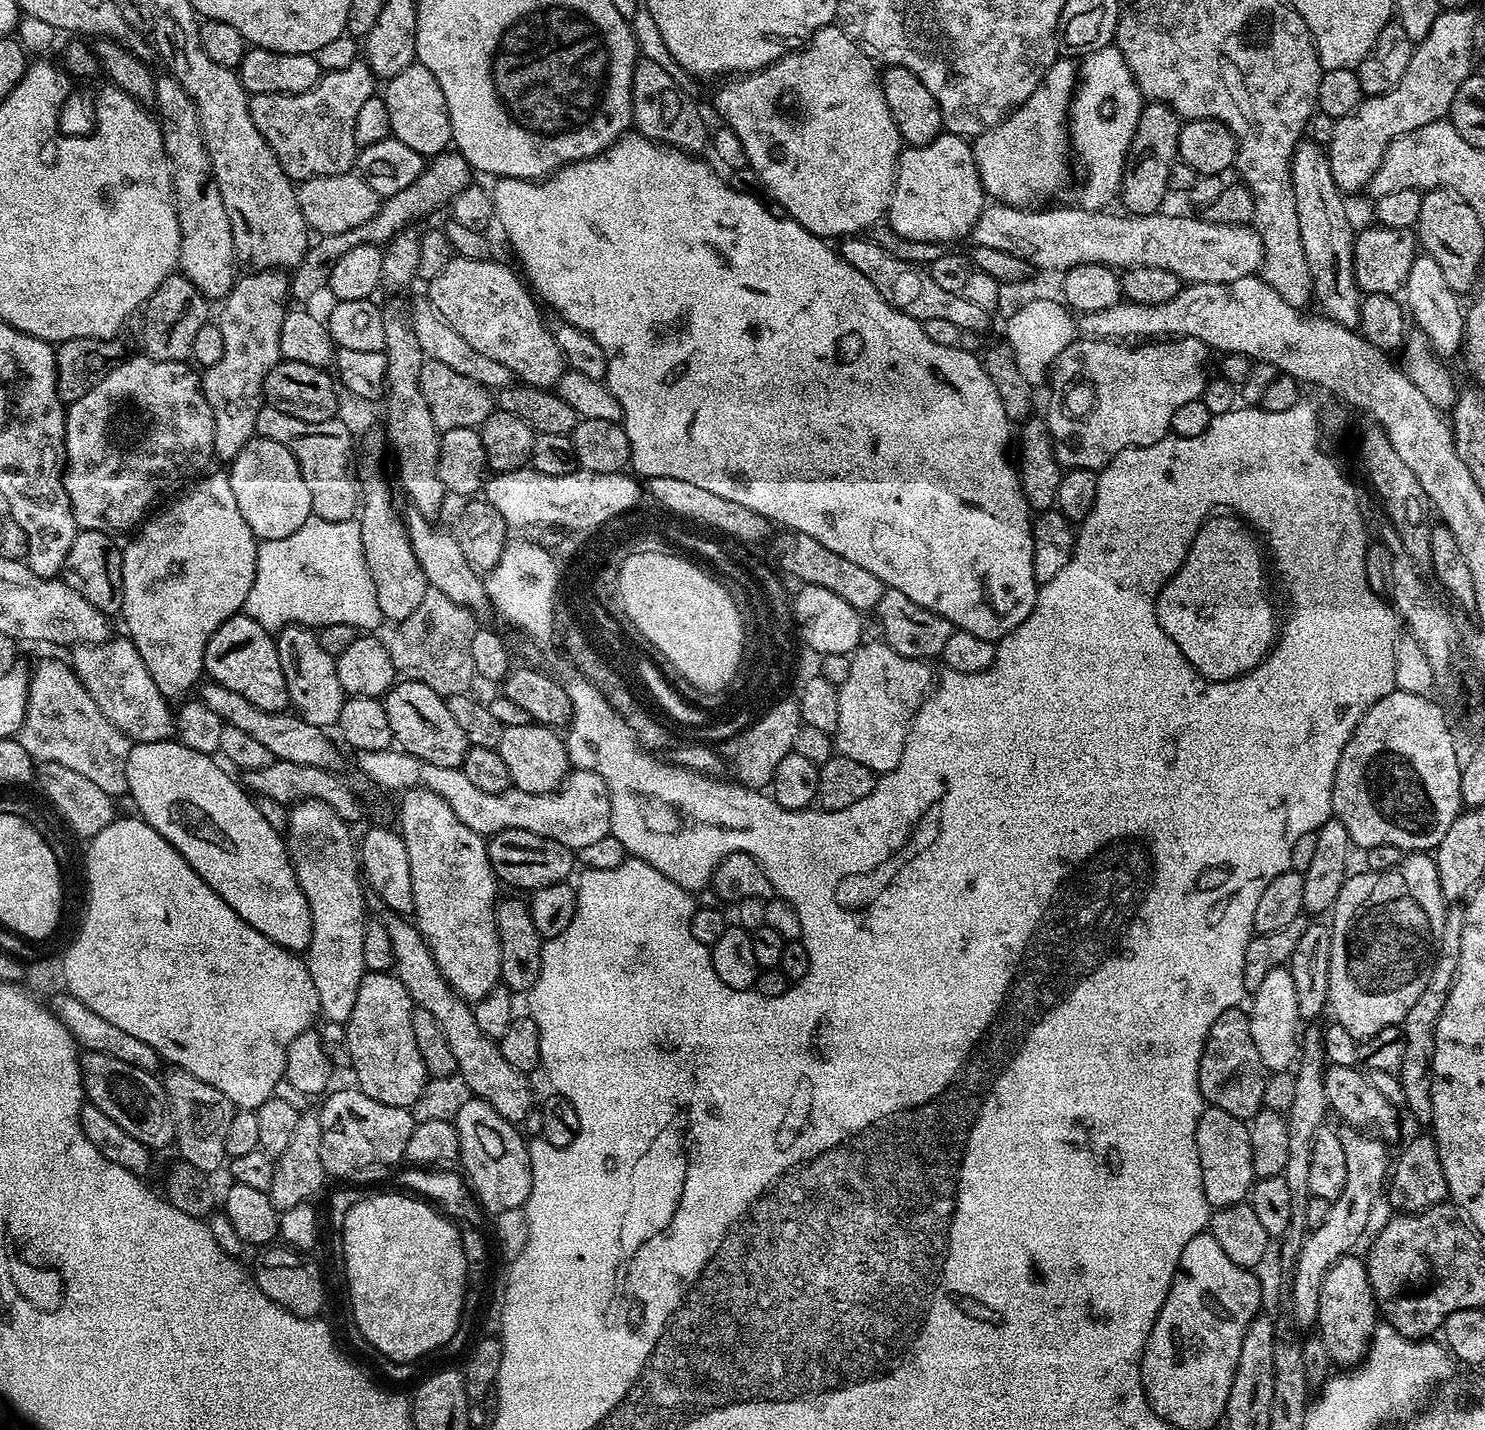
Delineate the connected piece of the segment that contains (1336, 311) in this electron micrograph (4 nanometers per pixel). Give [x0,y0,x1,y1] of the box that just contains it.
[1292,138,1362,329]

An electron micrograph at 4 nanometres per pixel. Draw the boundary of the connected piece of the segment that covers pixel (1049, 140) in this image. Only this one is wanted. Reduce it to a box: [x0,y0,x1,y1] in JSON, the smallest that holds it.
[971,58,1078,206]

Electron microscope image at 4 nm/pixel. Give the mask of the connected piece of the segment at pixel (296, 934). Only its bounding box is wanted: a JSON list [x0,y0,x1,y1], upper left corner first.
[126,738,312,954]

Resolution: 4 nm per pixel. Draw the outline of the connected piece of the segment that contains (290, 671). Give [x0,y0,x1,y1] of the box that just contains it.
[275,626,346,730]

